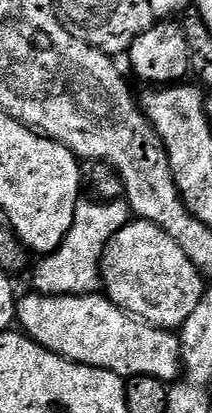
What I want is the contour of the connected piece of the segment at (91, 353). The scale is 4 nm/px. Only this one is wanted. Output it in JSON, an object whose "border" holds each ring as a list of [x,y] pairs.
{"border":[[[30,292],[18,299],[17,322],[22,333],[37,344],[41,344],[49,352],[67,358],[71,362],[79,362],[83,366],[92,366],[113,372],[124,380],[137,376],[153,376],[162,382],[172,383],[180,377],[178,333],[163,330],[159,326],[151,326],[147,322],[131,317],[120,306],[114,306],[110,298],[102,293],[97,294],[41,294]]]}

